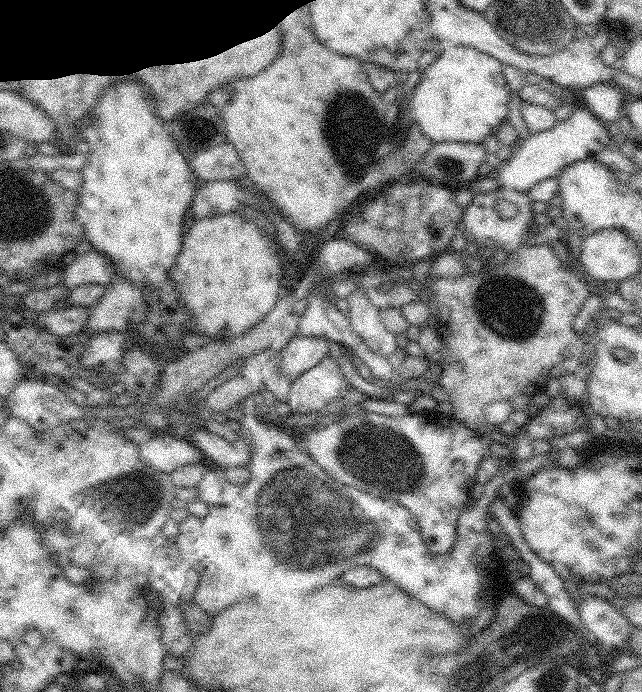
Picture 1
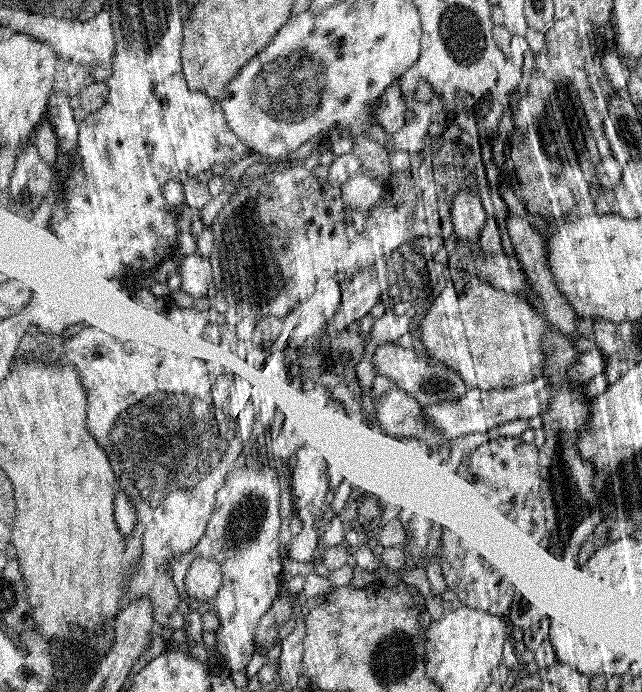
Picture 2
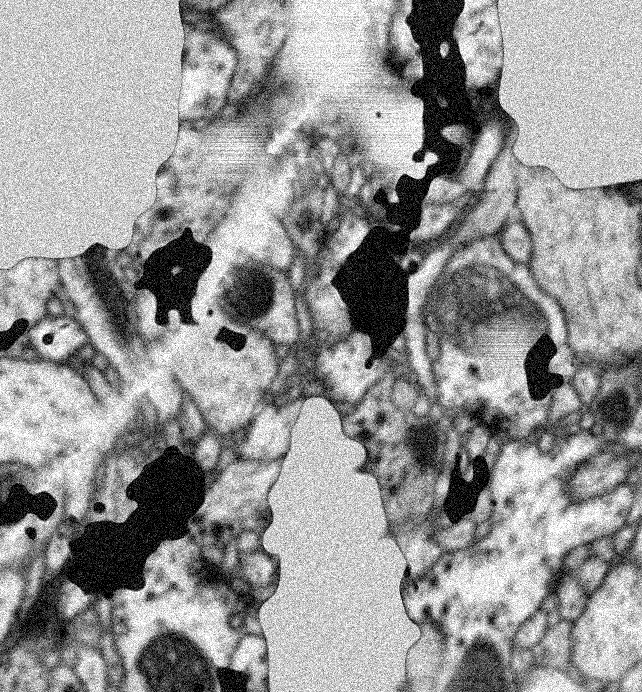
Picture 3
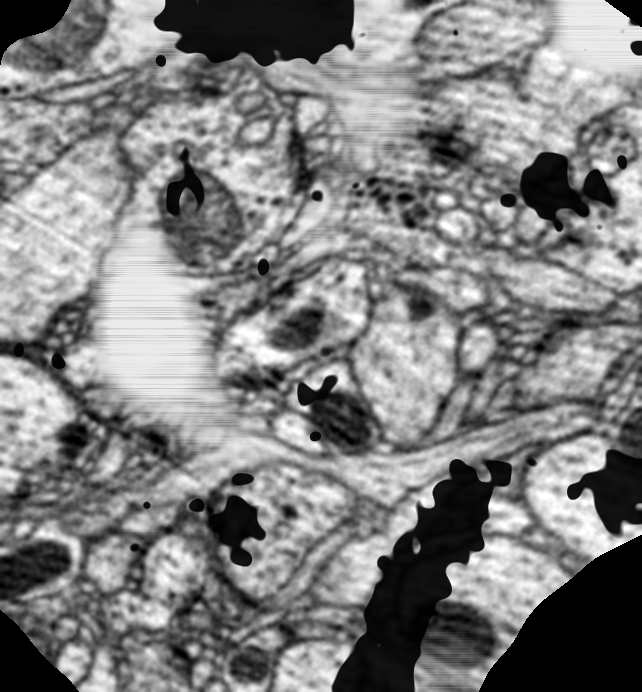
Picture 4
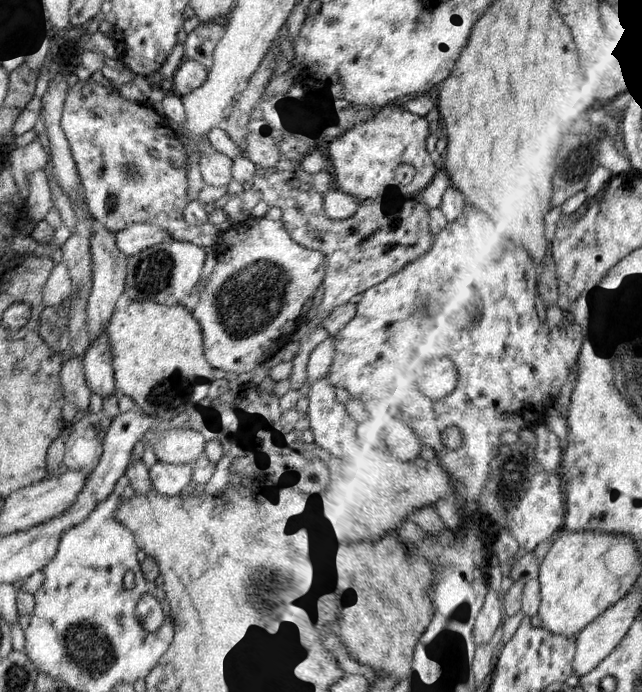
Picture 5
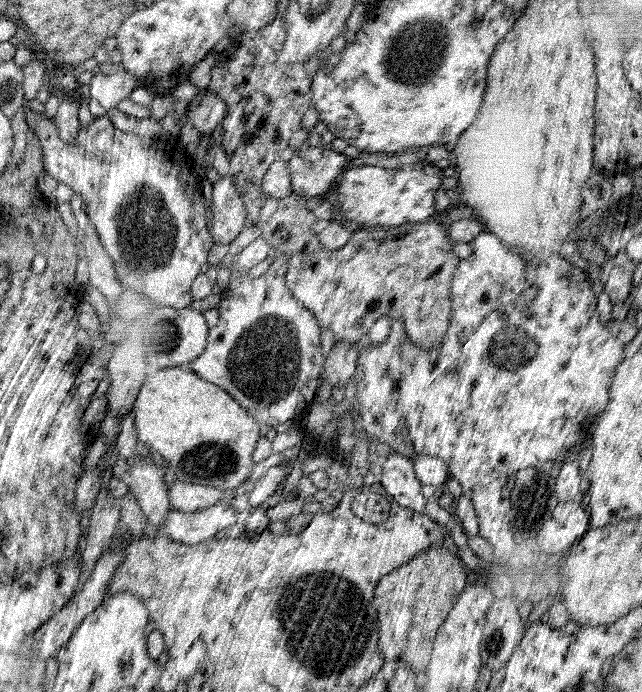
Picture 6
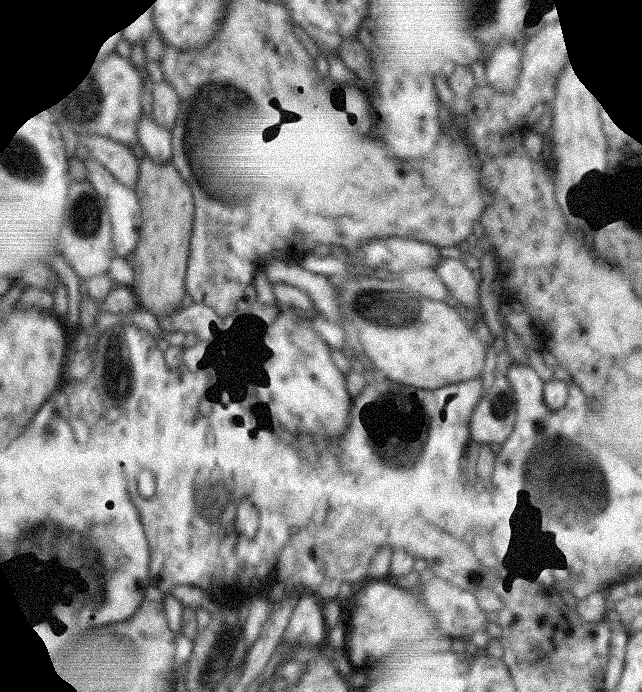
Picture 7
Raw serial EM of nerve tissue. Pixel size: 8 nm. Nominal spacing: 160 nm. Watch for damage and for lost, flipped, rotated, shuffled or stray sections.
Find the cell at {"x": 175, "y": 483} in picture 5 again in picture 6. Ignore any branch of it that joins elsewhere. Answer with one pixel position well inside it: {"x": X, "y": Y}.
{"x": 195, "y": 527}

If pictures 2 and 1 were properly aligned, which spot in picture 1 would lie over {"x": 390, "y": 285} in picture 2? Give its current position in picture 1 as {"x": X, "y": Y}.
{"x": 164, "y": 381}

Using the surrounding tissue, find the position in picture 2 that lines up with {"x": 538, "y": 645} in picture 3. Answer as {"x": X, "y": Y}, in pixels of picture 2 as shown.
{"x": 74, "y": 80}

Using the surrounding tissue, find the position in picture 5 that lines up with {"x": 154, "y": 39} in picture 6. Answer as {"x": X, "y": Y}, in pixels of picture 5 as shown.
{"x": 141, "y": 12}

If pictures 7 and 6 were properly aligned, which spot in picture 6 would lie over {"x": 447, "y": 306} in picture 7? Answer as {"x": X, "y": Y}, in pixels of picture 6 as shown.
{"x": 165, "y": 447}

